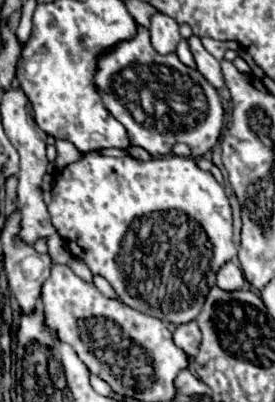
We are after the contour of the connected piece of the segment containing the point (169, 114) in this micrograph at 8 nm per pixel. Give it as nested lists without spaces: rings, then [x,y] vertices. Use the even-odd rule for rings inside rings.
[[[136,25],[136,35],[132,39],[120,41],[114,47],[108,47],[100,53],[100,57],[96,59],[94,85],[102,95],[104,107],[112,113],[116,121],[120,121],[126,127],[128,139],[154,157],[172,153],[176,141],[184,141],[194,157],[204,155],[218,143],[224,121],[224,109],[218,91],[198,71],[186,67],[176,53],[160,55],[150,43],[150,31],[142,25]]]

